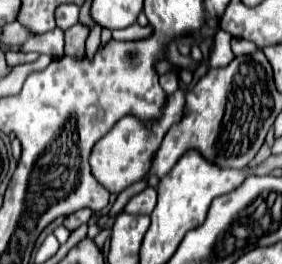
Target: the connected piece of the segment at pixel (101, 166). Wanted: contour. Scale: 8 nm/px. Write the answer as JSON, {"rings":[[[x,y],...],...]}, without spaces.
{"rings":[[[176,91],[168,97],[166,103],[166,113],[162,115],[160,121],[142,125],[136,117],[124,117],[120,119],[108,135],[104,135],[92,149],[90,155],[90,165],[92,165],[92,173],[94,177],[110,191],[110,193],[120,193],[126,187],[130,187],[132,183],[140,181],[148,171],[150,171],[150,159],[152,153],[160,147],[166,131],[178,123],[182,119],[182,109],[184,109],[184,91]]]}

